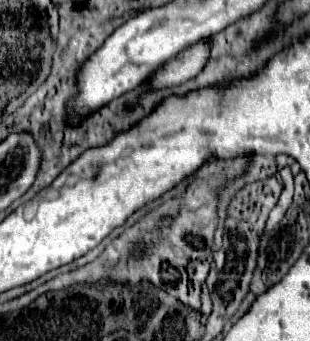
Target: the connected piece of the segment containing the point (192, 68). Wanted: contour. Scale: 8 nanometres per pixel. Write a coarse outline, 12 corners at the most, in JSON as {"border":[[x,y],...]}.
{"border":[[208,40],[178,54],[152,76],[152,88],[194,78],[208,60]]}

